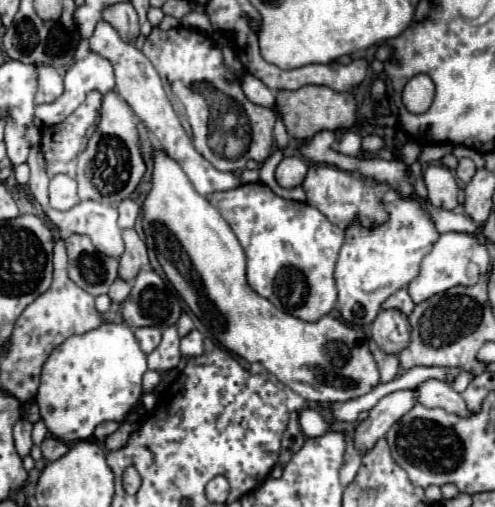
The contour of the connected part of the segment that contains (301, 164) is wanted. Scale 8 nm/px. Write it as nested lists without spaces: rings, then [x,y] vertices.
[[[299,156],[283,158],[275,170],[275,180],[283,188],[295,188],[295,186],[303,184],[307,170],[309,170],[309,164],[303,158],[299,158]]]

